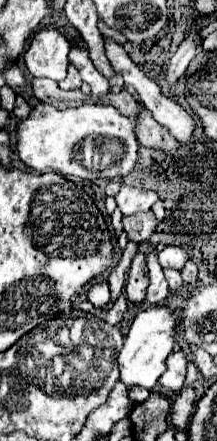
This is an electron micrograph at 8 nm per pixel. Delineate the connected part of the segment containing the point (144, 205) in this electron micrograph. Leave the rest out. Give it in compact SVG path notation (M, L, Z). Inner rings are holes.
M124 185L120 189L120 193L116 195L116 205L124 215L132 215L132 213L140 213L140 211L150 211L150 207L158 201L158 195L154 191L146 191L146 189L136 189L136 187L128 187Z

